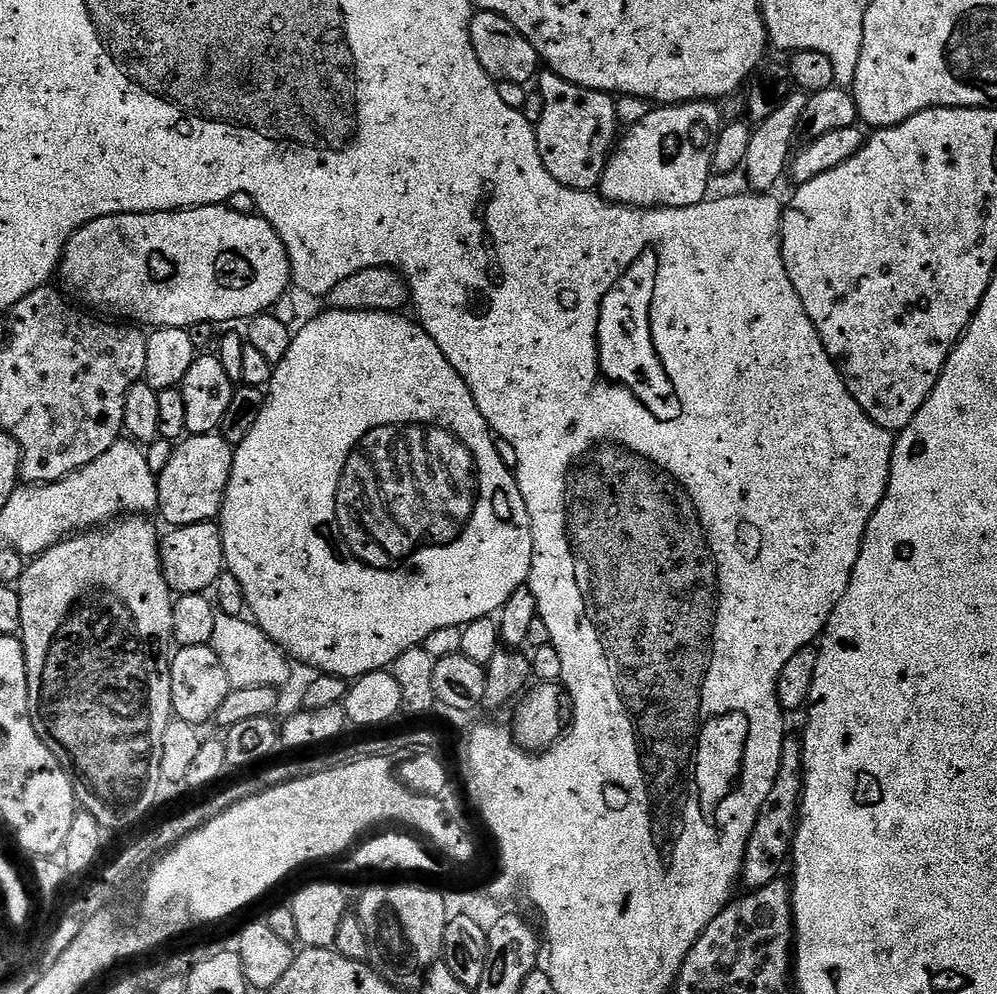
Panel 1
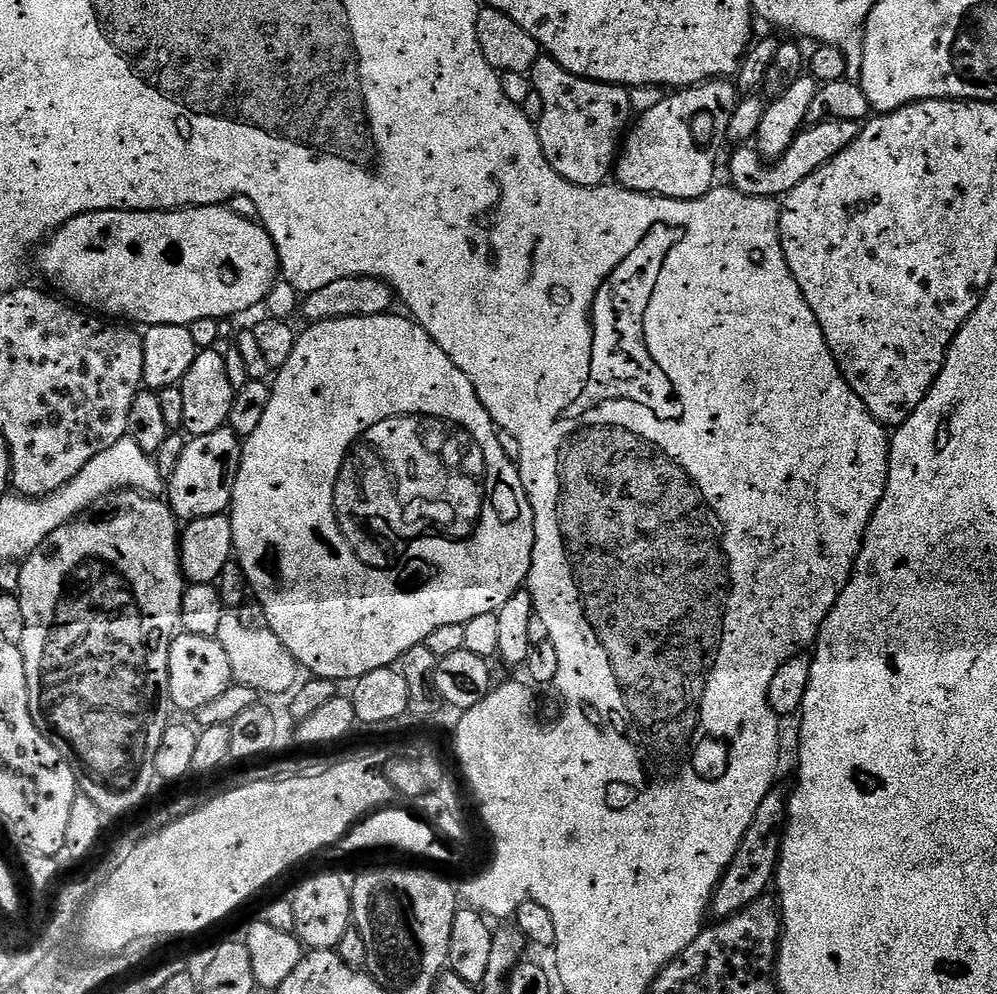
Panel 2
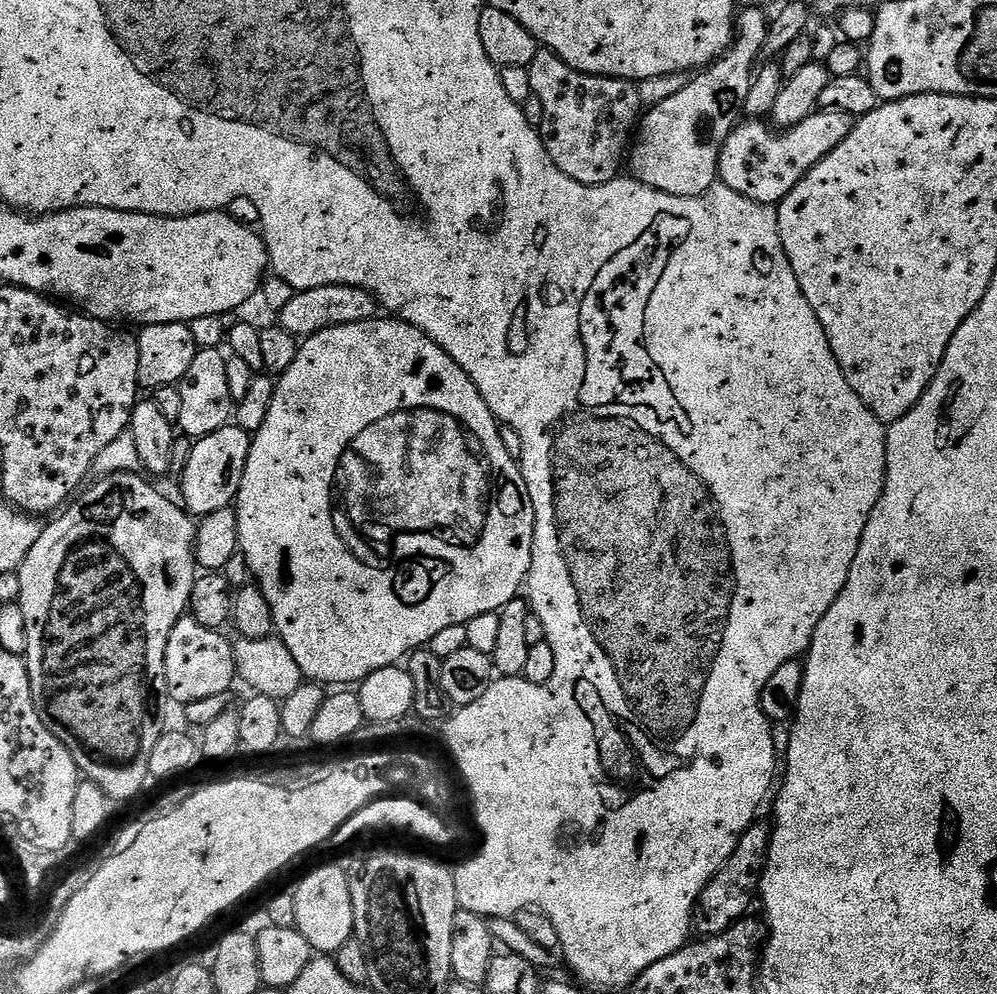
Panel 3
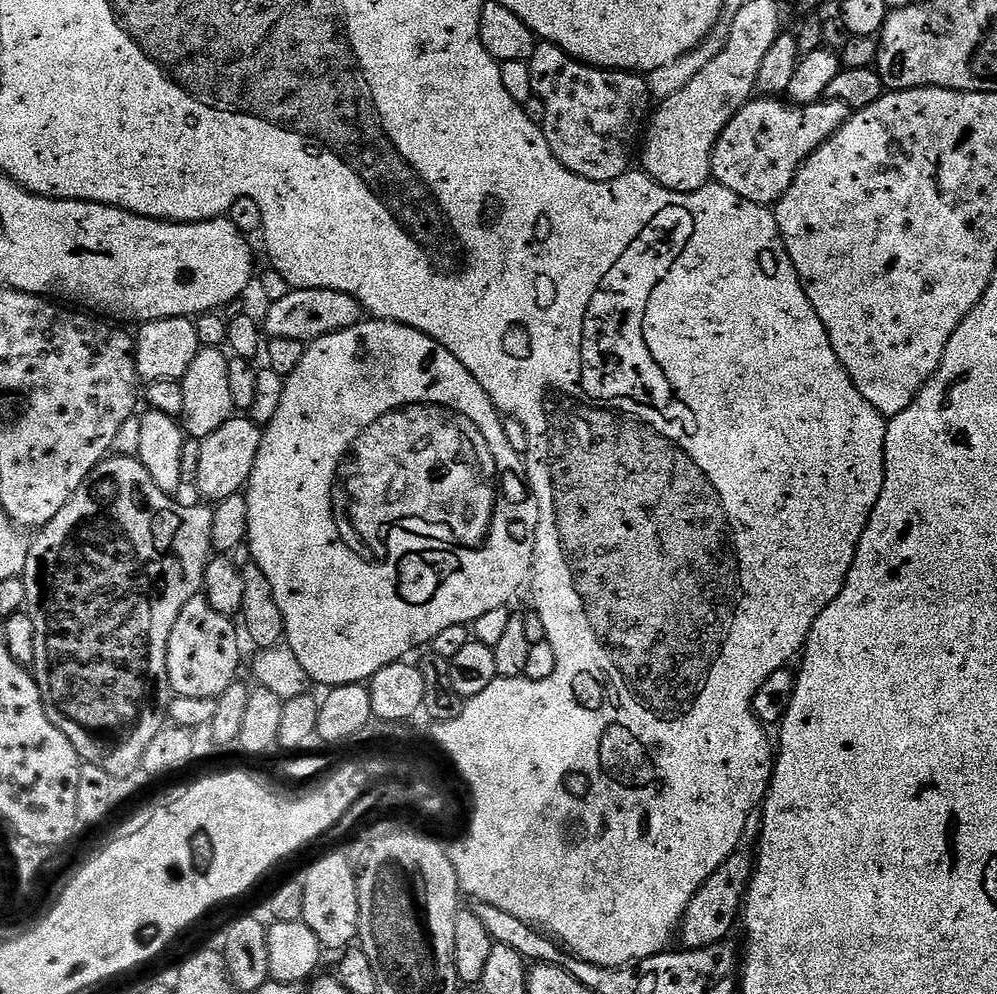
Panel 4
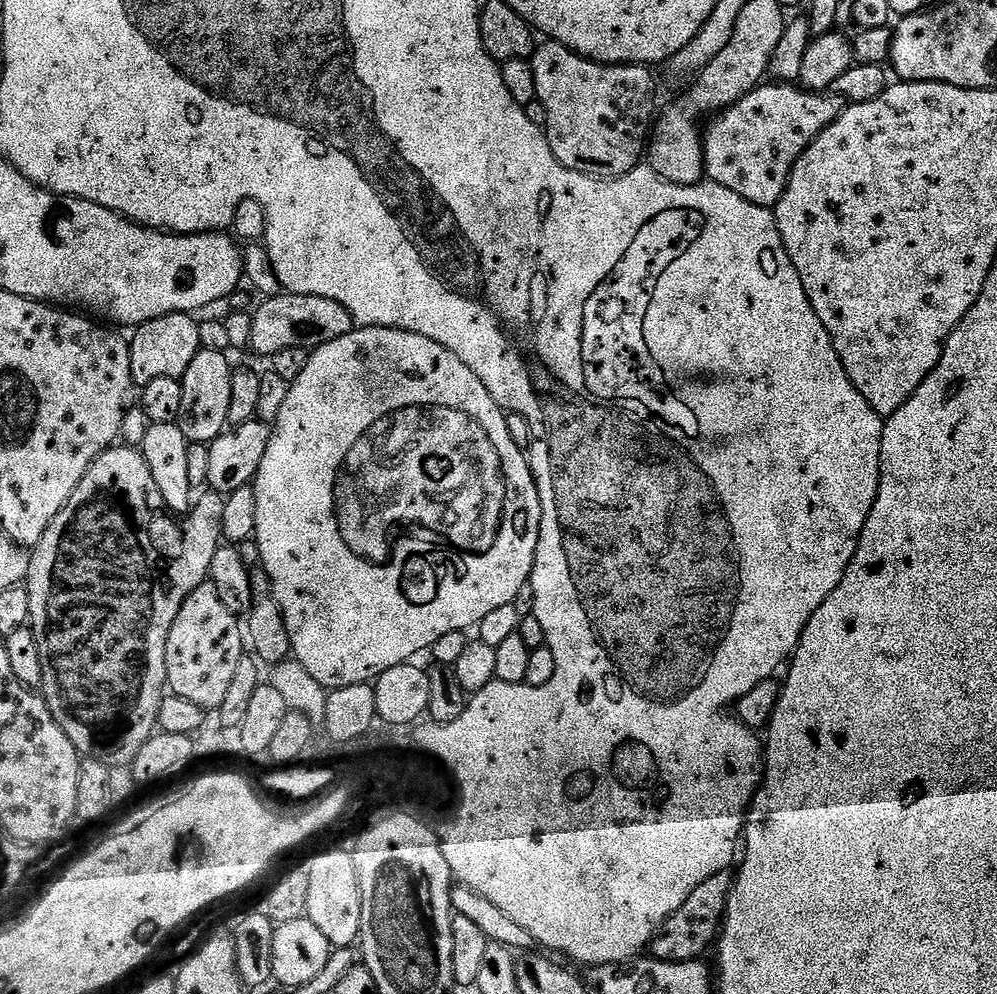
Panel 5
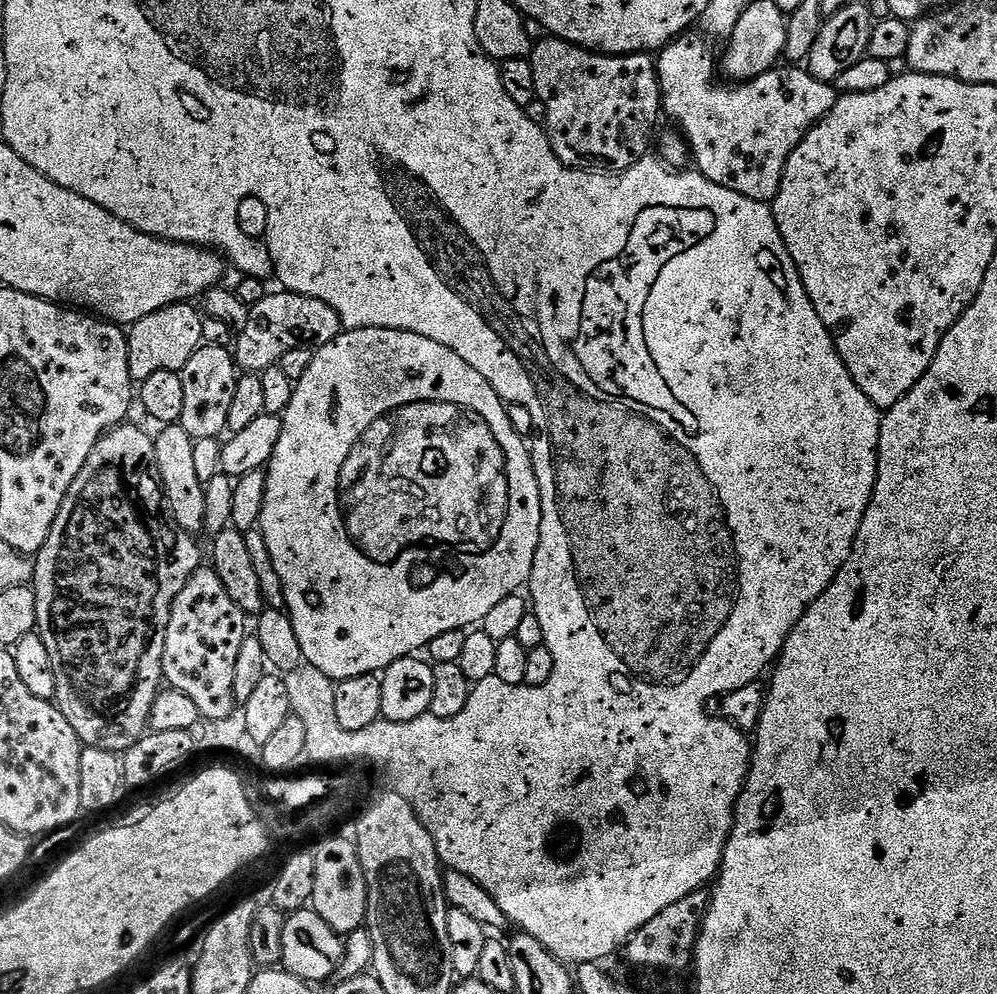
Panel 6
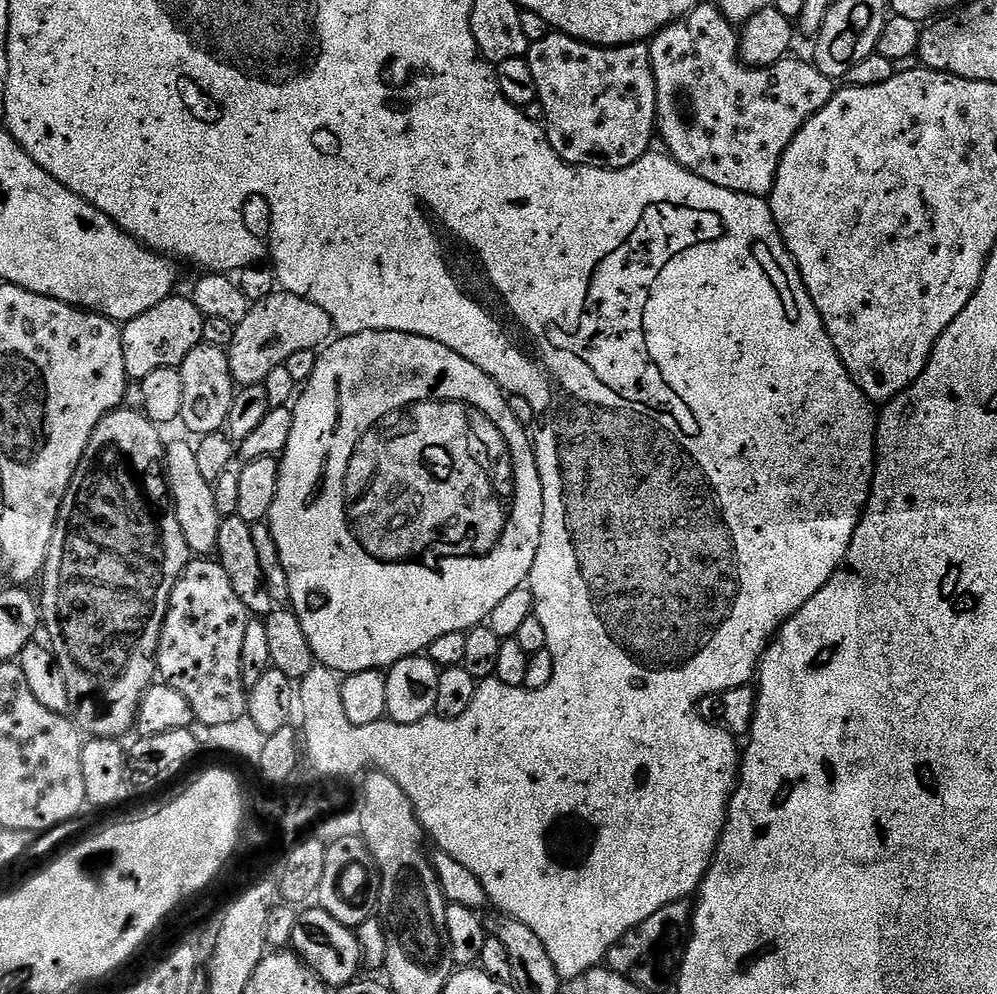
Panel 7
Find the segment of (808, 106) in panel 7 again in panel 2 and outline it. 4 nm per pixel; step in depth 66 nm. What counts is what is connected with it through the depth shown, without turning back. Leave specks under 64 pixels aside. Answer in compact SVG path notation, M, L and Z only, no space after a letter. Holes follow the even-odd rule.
M827 120L821 124L805 127L794 138L794 142L778 160L767 164L759 151L752 146L740 146L735 149L728 172L732 175L731 187L747 196L771 196L783 198L795 190L810 174L814 174L826 162L830 162L842 150L846 150L860 136L861 125L854 120Z

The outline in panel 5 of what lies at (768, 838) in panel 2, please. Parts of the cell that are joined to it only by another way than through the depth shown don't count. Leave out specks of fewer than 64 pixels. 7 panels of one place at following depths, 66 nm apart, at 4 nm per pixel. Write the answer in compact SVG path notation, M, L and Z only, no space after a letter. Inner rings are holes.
M731 871L719 872L714 874L714 878L706 878L706 882L702 882L702 886L698 886L698 890L694 890L694 894L690 894L690 898L686 898L686 902L682 902L682 906L678 906L678 910L673 916L666 918L666 922L660 927L651 942L651 955L655 959L666 962L690 962L701 959L705 955L703 952L707 948L709 951L720 938L724 926L724 911L728 905L728 895L732 892L733 883L734 876Z

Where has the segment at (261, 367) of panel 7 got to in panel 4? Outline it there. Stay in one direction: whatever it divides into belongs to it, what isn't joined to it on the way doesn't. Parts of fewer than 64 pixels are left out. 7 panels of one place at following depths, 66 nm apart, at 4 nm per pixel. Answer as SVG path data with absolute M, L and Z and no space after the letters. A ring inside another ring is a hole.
M297 288L289 290L283 294L277 295L276 300L268 308L264 320L262 316L262 328L271 339L294 338L311 342L322 338L326 334L334 334L338 330L346 330L350 326L360 323L362 319L362 309L360 303L350 294L339 292L338 290L322 290L321 288Z

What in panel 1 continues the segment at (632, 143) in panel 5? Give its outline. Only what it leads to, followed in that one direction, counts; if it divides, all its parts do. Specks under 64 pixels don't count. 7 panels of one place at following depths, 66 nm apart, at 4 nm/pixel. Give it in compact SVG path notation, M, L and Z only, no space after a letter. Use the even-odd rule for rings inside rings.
M547 70L539 73L538 91L542 94L544 109L542 122L534 127L542 166L546 166L562 186L579 192L599 189L604 167L618 140L616 100L609 93L566 82L566 78Z

